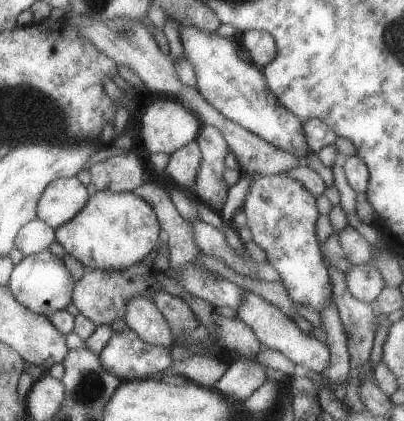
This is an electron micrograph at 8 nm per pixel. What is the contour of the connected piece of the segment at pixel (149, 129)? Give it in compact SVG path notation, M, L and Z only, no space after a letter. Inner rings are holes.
M173 97L153 98L149 106L145 106L143 114L139 118L141 122L141 140L147 152L173 154L185 144L195 141L199 136L202 128L201 122L191 109L183 106L179 100L174 100Z

